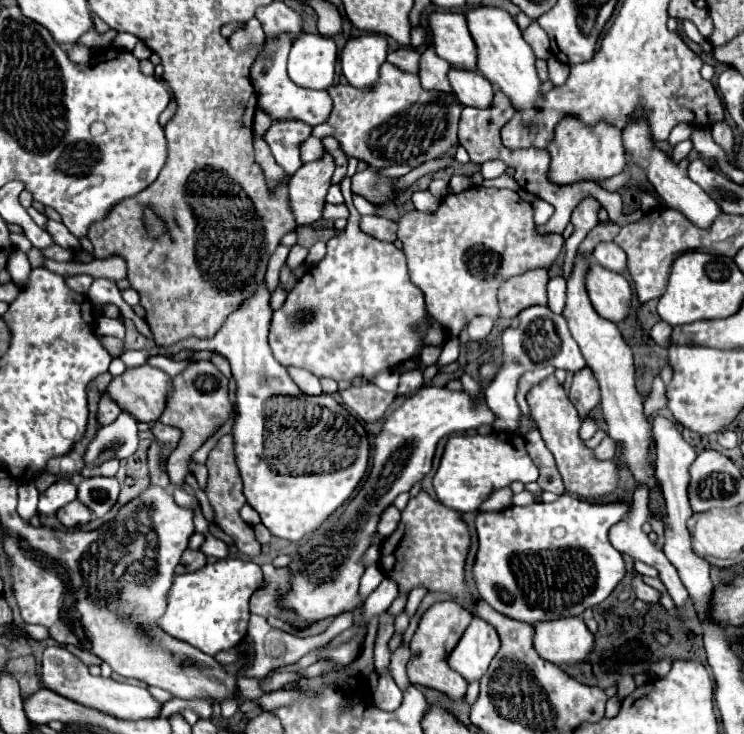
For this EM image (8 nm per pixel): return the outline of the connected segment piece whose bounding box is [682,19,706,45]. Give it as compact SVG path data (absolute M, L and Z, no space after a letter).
M684 19L682 21L683 30L686 33L686 35L697 44L702 44L704 41L706 41L706 38L704 38L699 31L697 30L696 26L689 20Z

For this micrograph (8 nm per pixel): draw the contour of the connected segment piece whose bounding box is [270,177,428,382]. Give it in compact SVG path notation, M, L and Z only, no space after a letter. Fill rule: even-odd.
M345 177L340 187L345 204L352 214L348 218L348 226L340 236L328 240L326 256L304 274L304 278L288 292L282 308L274 312L270 324L270 348L282 366L306 368L318 378L332 378L340 382L362 376L370 380L378 372L396 368L414 356L414 352L420 348L424 332L428 330L428 312L424 306L422 290L414 286L408 276L404 252L390 242L380 242L364 234L358 228L360 214L352 202L351 179ZM414 324L418 330L412 330Z

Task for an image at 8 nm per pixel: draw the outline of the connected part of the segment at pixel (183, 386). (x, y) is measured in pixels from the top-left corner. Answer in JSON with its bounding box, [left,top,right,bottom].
[160,360,230,511]

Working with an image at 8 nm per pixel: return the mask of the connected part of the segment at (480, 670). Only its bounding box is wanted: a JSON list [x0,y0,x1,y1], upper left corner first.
[448,616,500,682]

